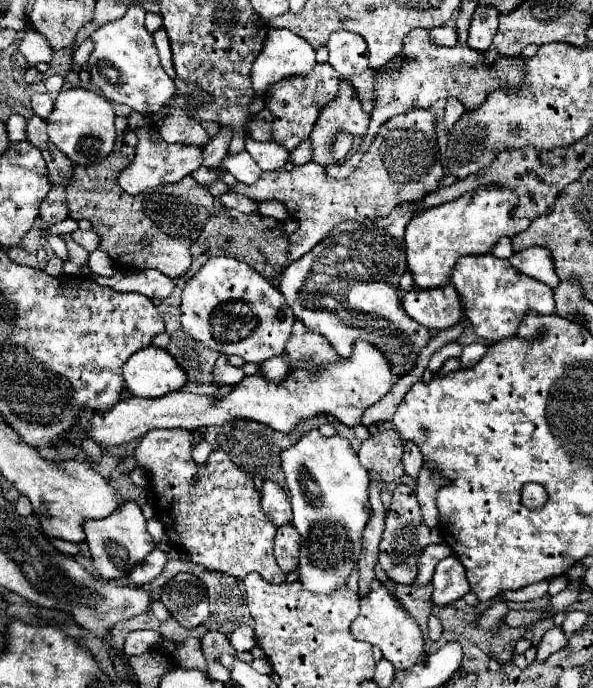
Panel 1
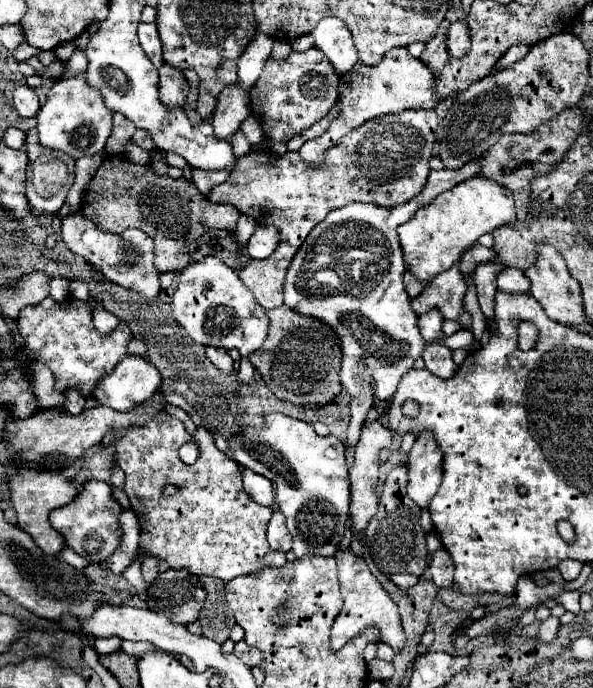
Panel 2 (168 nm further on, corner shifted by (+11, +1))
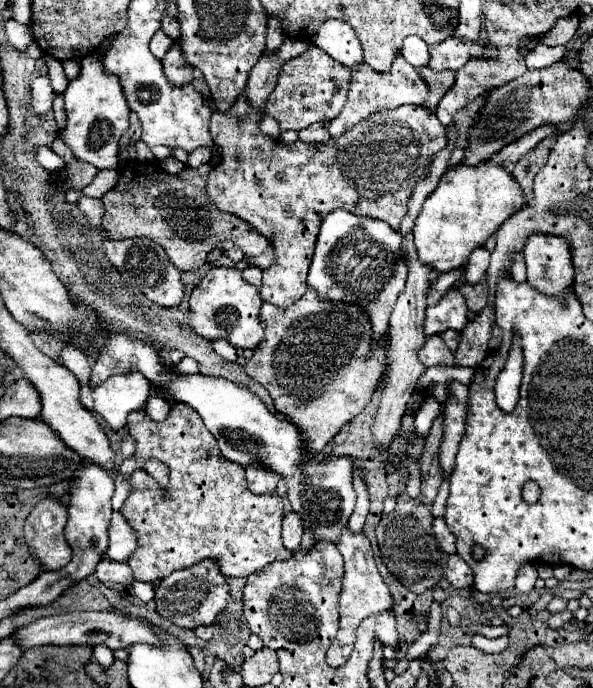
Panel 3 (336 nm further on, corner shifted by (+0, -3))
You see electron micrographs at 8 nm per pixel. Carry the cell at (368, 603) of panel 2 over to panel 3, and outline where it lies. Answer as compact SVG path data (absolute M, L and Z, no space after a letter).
M344 528L340 542L336 546L338 546L338 552L344 556L344 578L342 578L342 592L340 592L340 630L326 652L326 664L334 666L334 668L342 666L348 660L348 656L354 648L358 624L366 616L380 614L380 612L386 612L392 608L392 596L376 568L370 540L362 532L354 534L348 528Z

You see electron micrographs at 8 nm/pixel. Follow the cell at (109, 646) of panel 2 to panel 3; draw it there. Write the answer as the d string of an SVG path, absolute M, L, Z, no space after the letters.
M96 646L92 656L94 656L94 660L96 660L98 664L102 664L102 666L110 666L110 664L114 662L114 658L112 658L112 650L106 648L106 646Z

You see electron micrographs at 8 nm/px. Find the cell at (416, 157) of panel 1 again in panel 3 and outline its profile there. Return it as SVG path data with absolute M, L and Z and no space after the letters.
M246 92L238 96L236 104L232 104L228 112L212 114L210 134L212 140L222 148L222 162L210 172L208 196L222 212L238 216L272 244L276 256L272 266L262 270L260 296L270 304L286 308L308 292L306 276L316 246L316 232L320 230L324 216L328 216L334 208L344 208L356 216L382 220L392 230L398 230L404 212L408 210L406 204L412 196L412 188L416 188L416 180L426 176L428 160L432 160L432 156L444 148L448 138L446 126L436 120L434 112L412 104L374 112L348 128L342 136L328 138L322 144L304 144L300 140L294 144L282 144L280 140L260 132L262 118L264 112L250 106Z

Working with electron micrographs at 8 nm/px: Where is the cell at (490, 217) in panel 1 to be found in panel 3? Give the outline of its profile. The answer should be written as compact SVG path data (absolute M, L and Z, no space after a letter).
M490 160L476 166L460 162L448 168L416 218L414 244L420 260L438 272L466 266L472 250L480 248L522 206L524 192L506 168L492 164Z

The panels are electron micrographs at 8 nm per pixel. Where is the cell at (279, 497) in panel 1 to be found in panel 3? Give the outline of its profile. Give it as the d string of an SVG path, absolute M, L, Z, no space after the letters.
M246 466L246 480L252 492L256 494L268 494L276 490L276 484L280 476L264 466Z

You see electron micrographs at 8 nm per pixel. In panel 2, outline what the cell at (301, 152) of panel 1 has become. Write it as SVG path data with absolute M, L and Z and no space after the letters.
M403 46L391 48L377 66L367 66L357 62L353 66L353 72L349 72L349 76L341 78L339 82L341 116L337 116L337 120L331 122L329 130L323 136L303 144L303 148L299 150L301 158L309 166L319 166L323 162L323 154L331 146L335 146L343 136L347 136L351 130L359 128L371 118L381 114L397 114L407 108L435 108L437 102L441 100L435 86L437 86L437 76L431 72L431 68L423 60L411 56L409 50Z

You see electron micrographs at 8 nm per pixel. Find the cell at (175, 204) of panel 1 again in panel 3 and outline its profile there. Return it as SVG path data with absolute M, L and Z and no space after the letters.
M132 164L120 166L118 184L102 196L104 218L102 228L110 240L126 238L150 238L158 242L172 264L184 270L198 270L206 264L208 252L222 240L232 240L246 256L258 256L268 248L268 240L258 232L252 232L244 220L220 212L206 194L206 176L200 170L212 170L210 164L200 168L188 168L180 174L168 174L160 164Z

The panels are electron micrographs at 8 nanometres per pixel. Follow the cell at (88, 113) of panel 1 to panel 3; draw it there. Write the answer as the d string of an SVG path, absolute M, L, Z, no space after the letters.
M86 56L80 60L80 74L70 82L64 92L68 126L58 134L74 152L76 158L90 162L98 170L108 170L118 166L118 140L128 128L130 108L122 92L120 80L116 74L104 70L102 60Z

